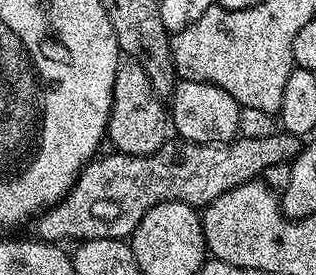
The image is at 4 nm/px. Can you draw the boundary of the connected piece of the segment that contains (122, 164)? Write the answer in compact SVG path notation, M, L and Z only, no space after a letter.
M279 130L269 138L239 136L225 144L198 144L192 140L171 138L148 156L126 156L123 152L112 151L111 156L100 155L83 165L75 184L65 193L63 199L58 200L52 208L46 209L34 221L34 224L36 223L34 235L48 242L67 242L63 240L82 242L97 238L121 240L134 233L141 218L153 206L176 200L182 204L189 204L196 210L202 210L217 198L221 198L221 194L229 194L229 190L237 186L258 181L269 166L294 160L300 149L300 137L290 136L287 132Z

